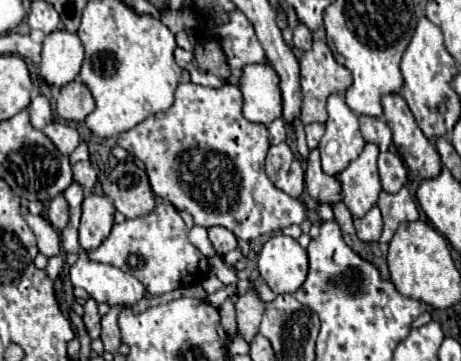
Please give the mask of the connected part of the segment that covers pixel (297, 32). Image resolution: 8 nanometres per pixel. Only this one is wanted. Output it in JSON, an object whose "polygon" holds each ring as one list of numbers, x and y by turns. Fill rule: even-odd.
{"polygon":[[299,23,299,25,293,29,293,43,295,43,295,47,297,47,301,53,305,53,305,51,311,49,311,31,309,31,303,23]]}

